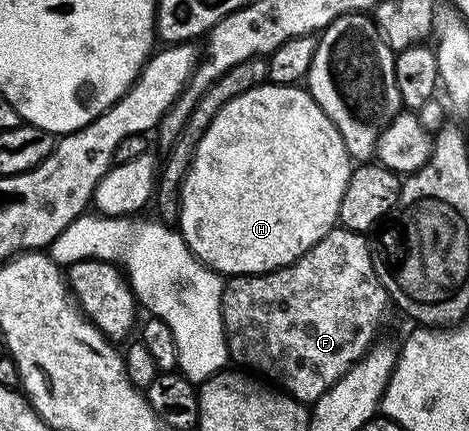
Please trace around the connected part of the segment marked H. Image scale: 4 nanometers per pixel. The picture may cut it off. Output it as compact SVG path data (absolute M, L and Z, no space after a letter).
M265 84L255 86L250 88L250 92L242 92L238 96L234 96L234 100L226 103L210 120L202 140L198 140L188 175L184 178L184 185L180 192L178 231L193 256L221 276L265 274L271 270L289 266L310 248L314 248L314 244L318 244L318 240L322 240L322 236L326 236L326 232L330 232L337 225L342 204L342 192L346 192L346 184L352 175L353 165L353 159L349 158L346 148L342 144L342 136L338 136L334 124L325 116L322 108L318 108L318 104L307 89L301 88L299 85Z

